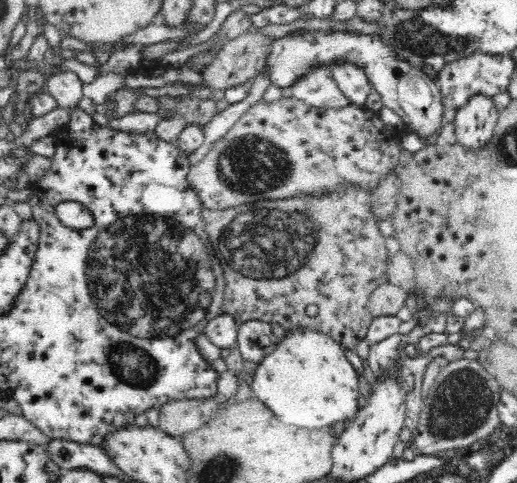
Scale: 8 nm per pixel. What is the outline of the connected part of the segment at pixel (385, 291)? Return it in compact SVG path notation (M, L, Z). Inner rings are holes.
M384 283L378 290L372 292L367 305L373 317L396 316L398 311L406 305L408 292L402 288Z

